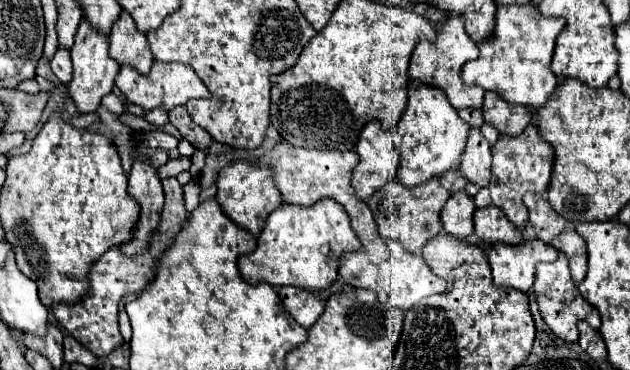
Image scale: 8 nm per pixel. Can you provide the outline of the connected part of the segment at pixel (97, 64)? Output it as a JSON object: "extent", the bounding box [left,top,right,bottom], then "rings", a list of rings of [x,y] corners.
{"extent":[68,19,120,113],"rings":[[[82,19],[70,55],[74,63],[74,77],[72,77],[72,83],[68,85],[68,93],[76,103],[78,113],[96,113],[102,97],[112,91],[114,77],[118,75],[118,69],[120,69],[120,65],[108,55],[108,37],[100,35],[96,29],[90,27],[86,19]]]}

